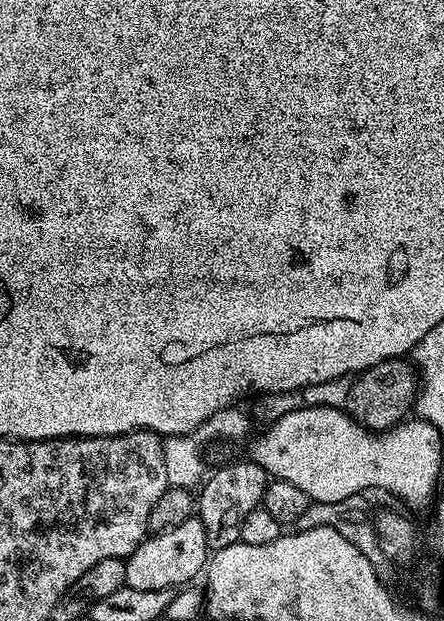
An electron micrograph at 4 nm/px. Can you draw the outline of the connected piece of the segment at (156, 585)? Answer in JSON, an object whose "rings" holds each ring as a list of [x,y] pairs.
{"rings":[[[191,519],[179,522],[166,532],[154,532],[146,536],[145,541],[125,560],[125,587],[135,590],[163,590],[164,588],[180,589],[202,575],[211,549],[203,522]]]}

